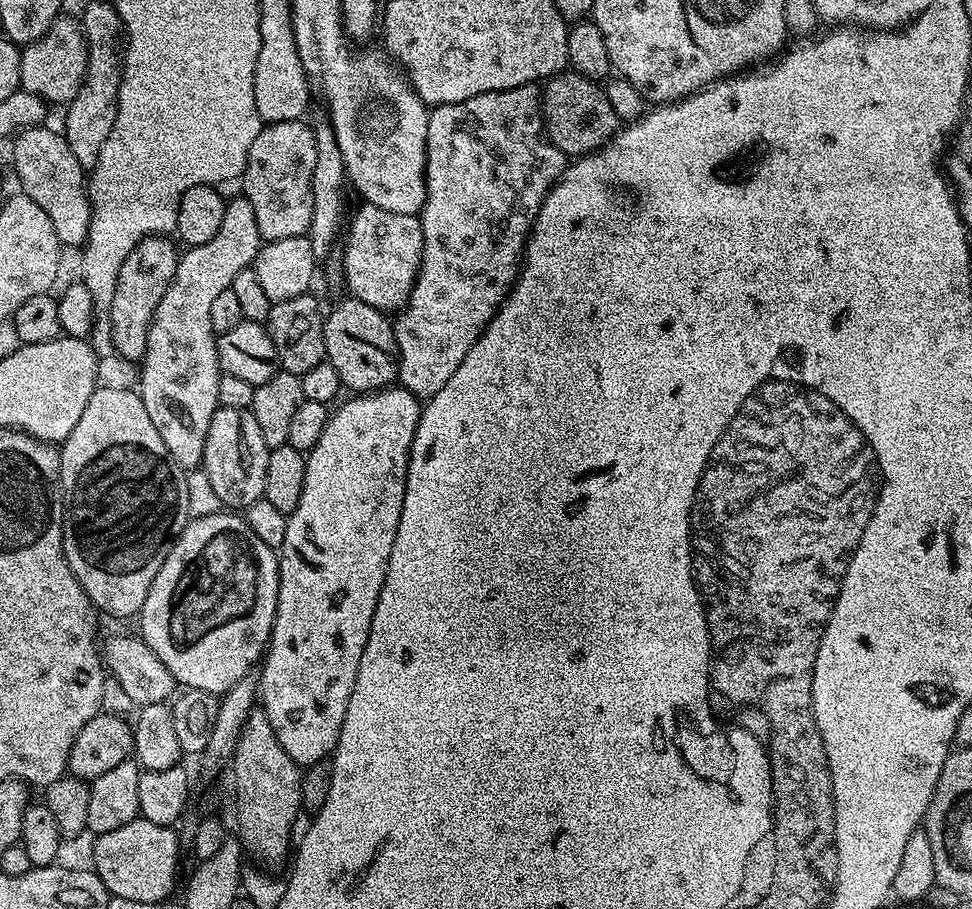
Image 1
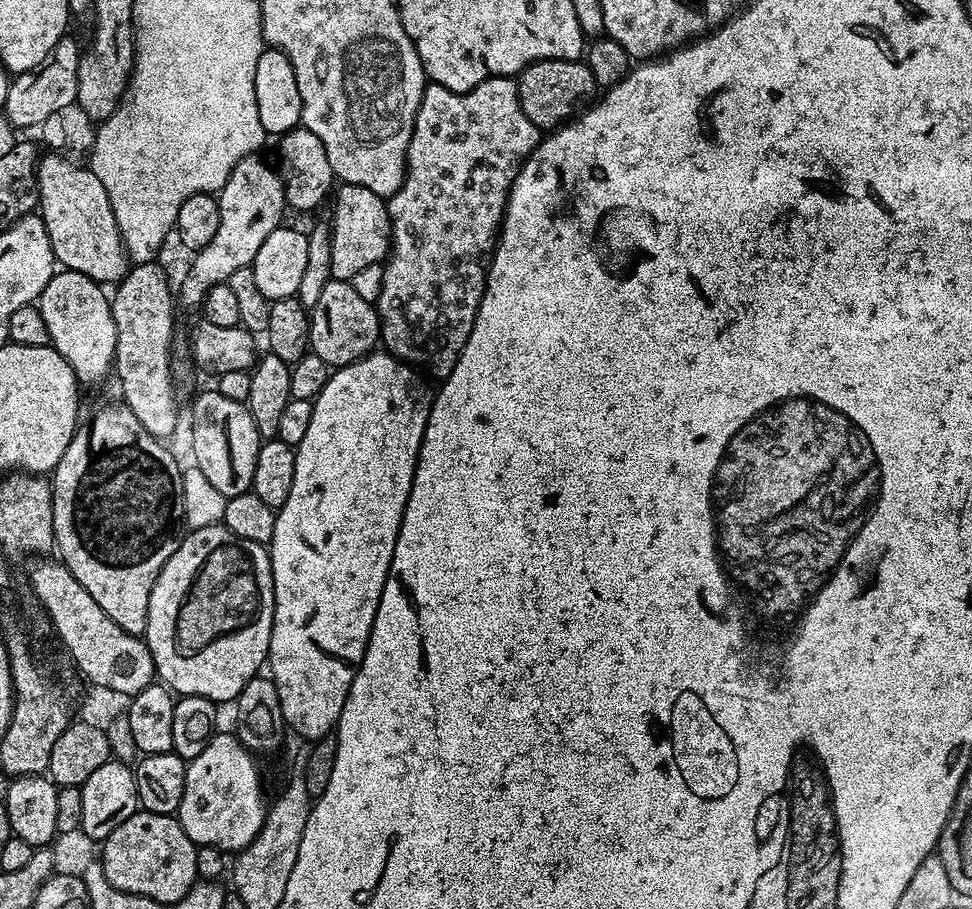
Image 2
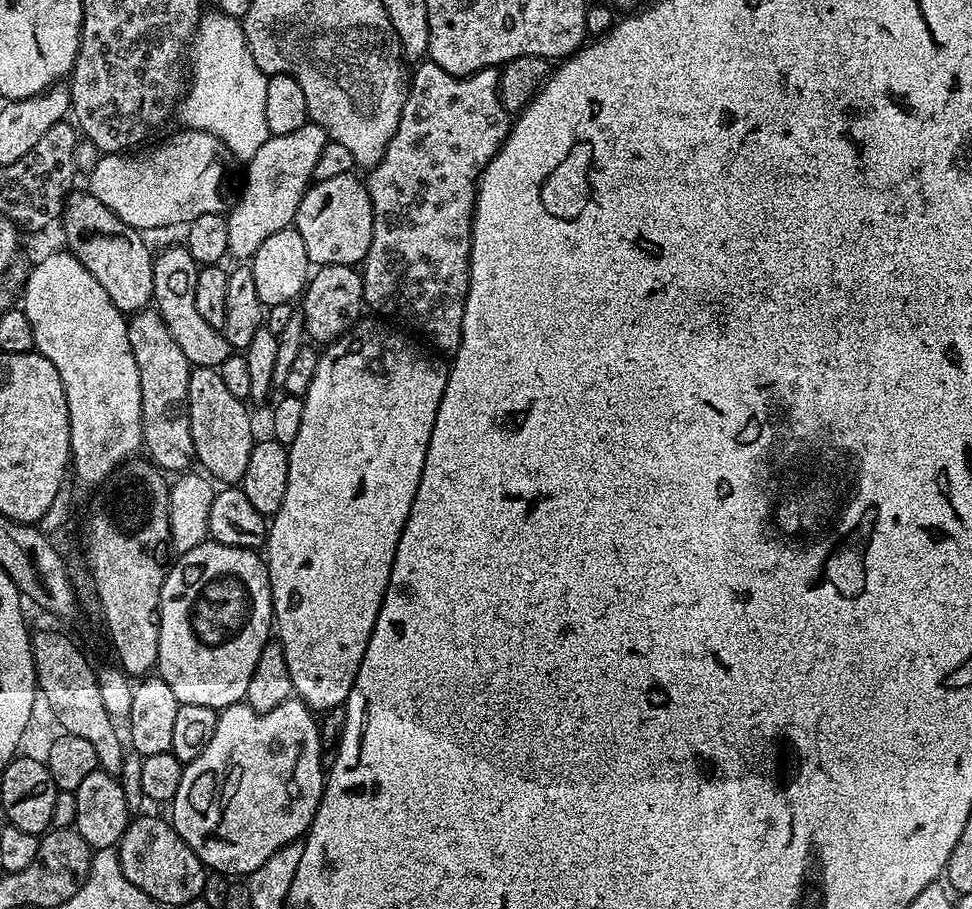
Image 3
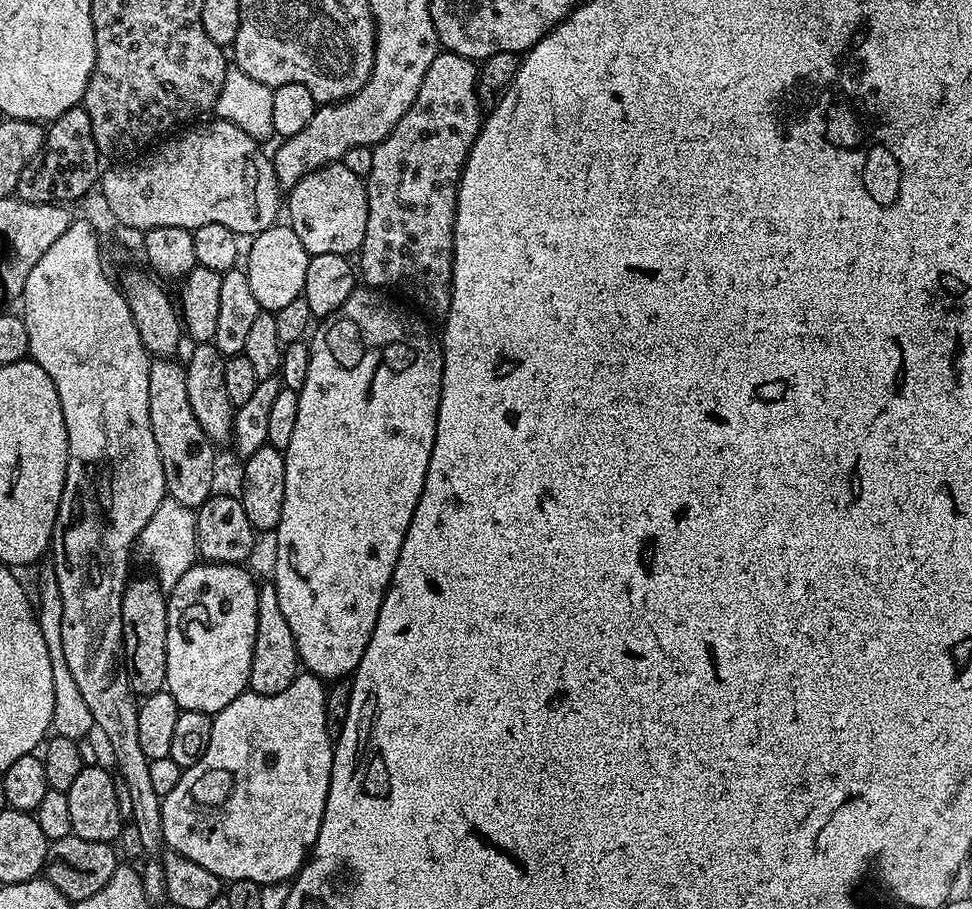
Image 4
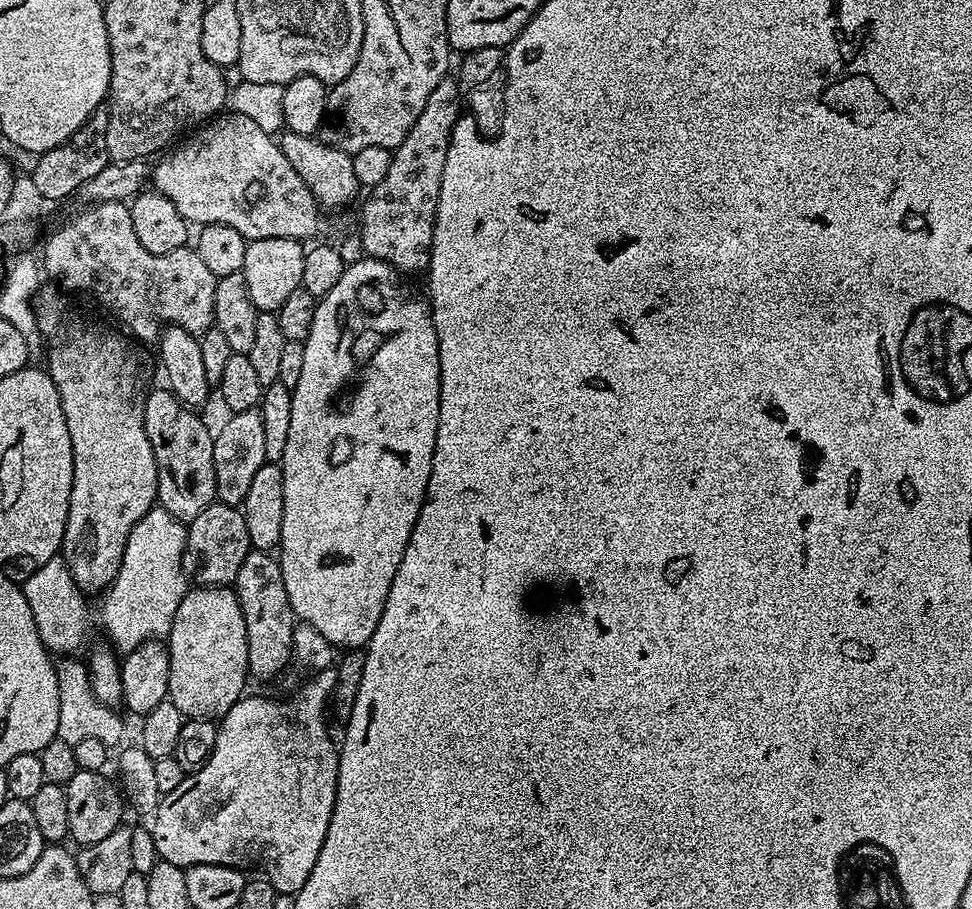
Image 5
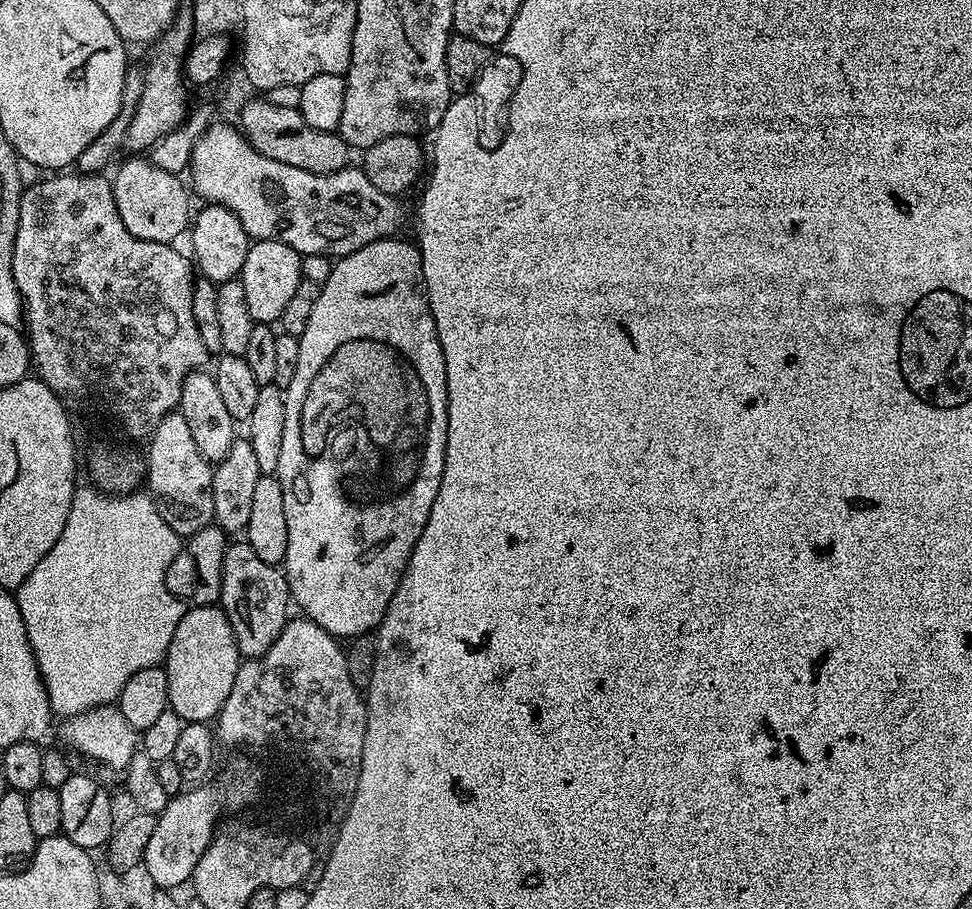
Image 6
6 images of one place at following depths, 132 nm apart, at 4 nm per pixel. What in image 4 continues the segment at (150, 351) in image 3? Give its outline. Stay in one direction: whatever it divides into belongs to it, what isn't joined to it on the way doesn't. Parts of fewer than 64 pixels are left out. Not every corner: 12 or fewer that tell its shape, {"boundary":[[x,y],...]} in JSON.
{"boundary":[[183,363],[150,366],[150,426],[171,499],[201,508],[216,456]]}

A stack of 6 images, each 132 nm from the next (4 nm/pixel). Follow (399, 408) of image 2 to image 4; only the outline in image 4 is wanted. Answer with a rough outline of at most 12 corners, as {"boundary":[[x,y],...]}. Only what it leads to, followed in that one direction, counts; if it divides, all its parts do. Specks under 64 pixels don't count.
{"boundary":[[358,286],[311,341],[276,593],[351,677],[418,506],[444,353]]}

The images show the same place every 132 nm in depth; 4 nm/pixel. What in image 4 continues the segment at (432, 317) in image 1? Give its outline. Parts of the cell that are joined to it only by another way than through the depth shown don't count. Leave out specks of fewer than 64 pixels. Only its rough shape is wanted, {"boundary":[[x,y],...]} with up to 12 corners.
{"boundary":[[440,51],[372,148],[369,288],[443,318],[477,61]]}

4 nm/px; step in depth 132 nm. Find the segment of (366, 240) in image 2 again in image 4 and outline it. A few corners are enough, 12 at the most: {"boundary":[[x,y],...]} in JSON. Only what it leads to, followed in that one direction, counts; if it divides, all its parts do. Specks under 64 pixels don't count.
{"boundary":[[333,162],[286,196],[309,257],[351,257],[366,238],[368,185]]}

